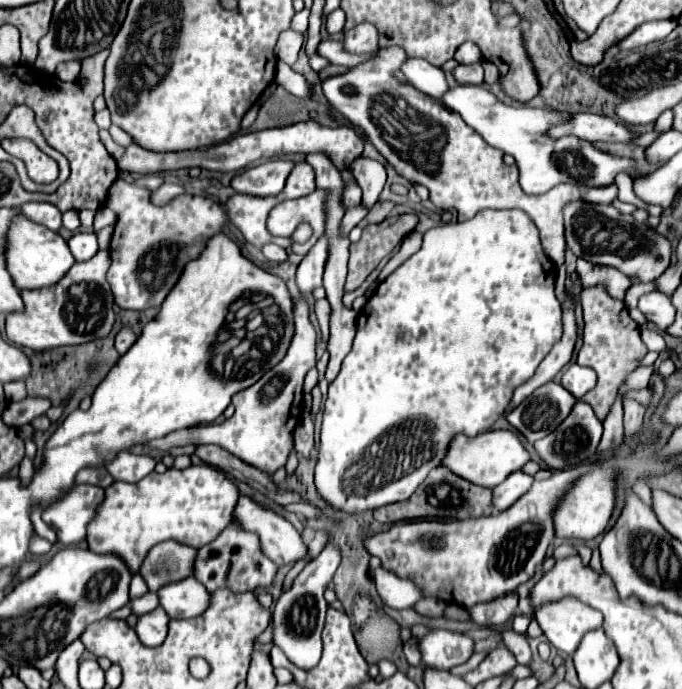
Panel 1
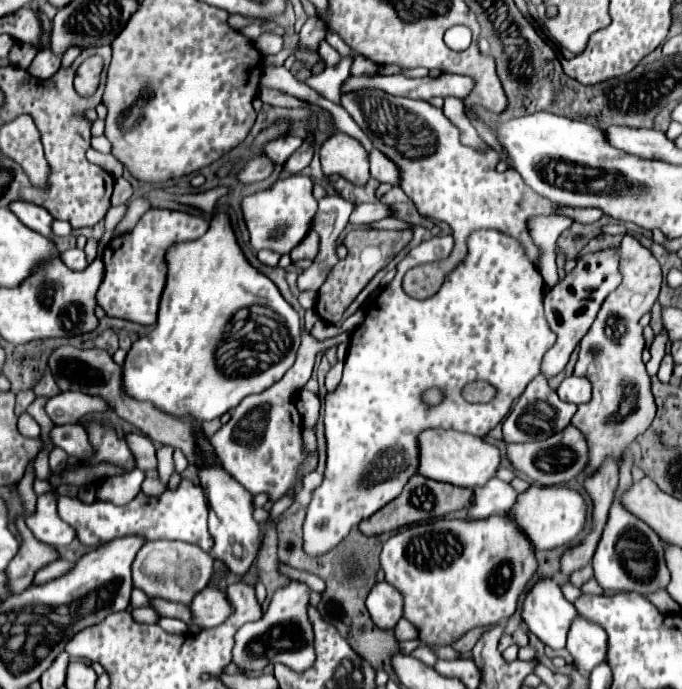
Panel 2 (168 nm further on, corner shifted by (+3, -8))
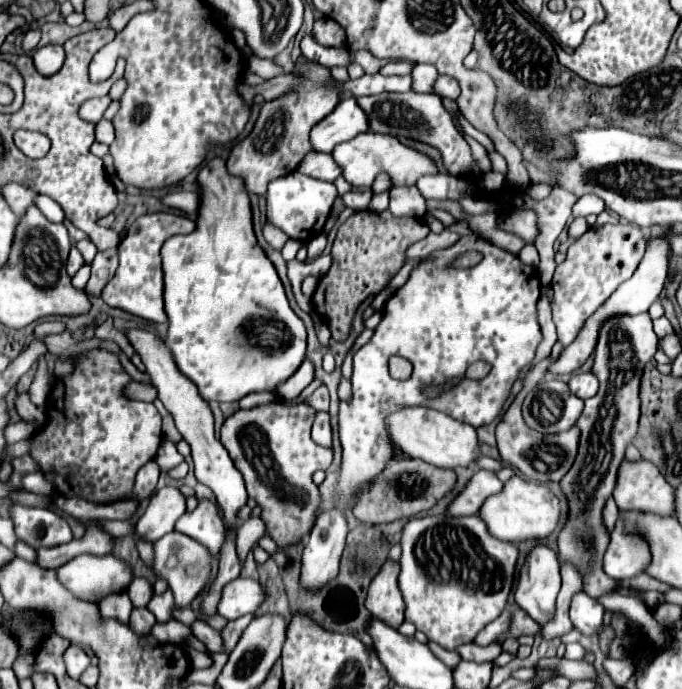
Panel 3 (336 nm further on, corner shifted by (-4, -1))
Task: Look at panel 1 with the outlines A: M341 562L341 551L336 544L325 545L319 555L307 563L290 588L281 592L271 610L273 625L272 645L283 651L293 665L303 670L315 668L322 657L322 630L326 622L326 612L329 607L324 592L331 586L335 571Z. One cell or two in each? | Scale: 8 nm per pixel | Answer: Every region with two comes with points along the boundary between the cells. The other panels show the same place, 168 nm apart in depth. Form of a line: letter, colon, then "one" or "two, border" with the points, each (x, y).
A: one

